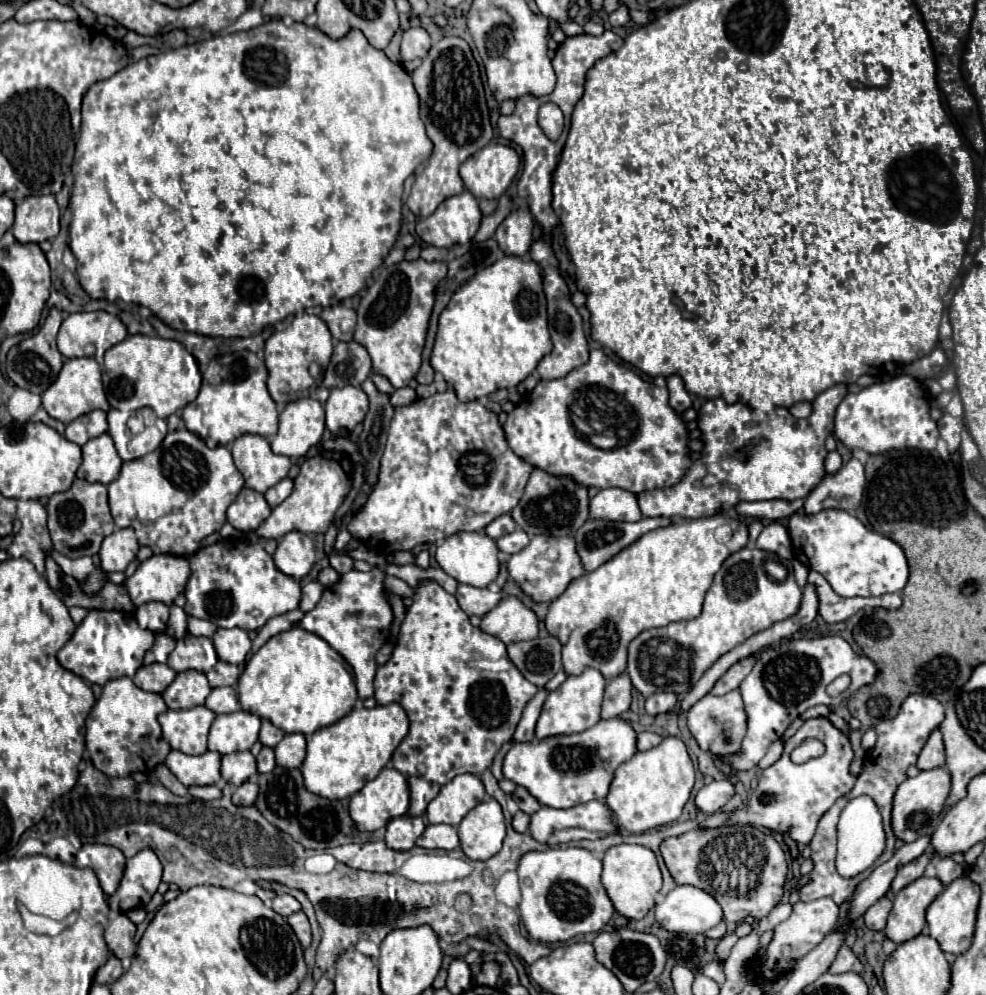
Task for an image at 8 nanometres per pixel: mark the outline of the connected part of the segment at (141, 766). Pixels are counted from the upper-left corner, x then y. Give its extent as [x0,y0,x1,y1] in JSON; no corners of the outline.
[86,677,170,775]

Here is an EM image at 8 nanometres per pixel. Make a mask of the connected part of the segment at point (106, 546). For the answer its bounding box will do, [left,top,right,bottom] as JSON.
[98,527,140,573]

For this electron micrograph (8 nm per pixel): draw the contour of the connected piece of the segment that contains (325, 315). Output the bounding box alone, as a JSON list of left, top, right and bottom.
[320,305,356,341]

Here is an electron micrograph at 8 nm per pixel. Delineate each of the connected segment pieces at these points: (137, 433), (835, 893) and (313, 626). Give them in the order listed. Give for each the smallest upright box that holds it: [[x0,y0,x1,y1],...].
[[108,407,166,461],[800,805,870,903],[298,567,392,699]]

